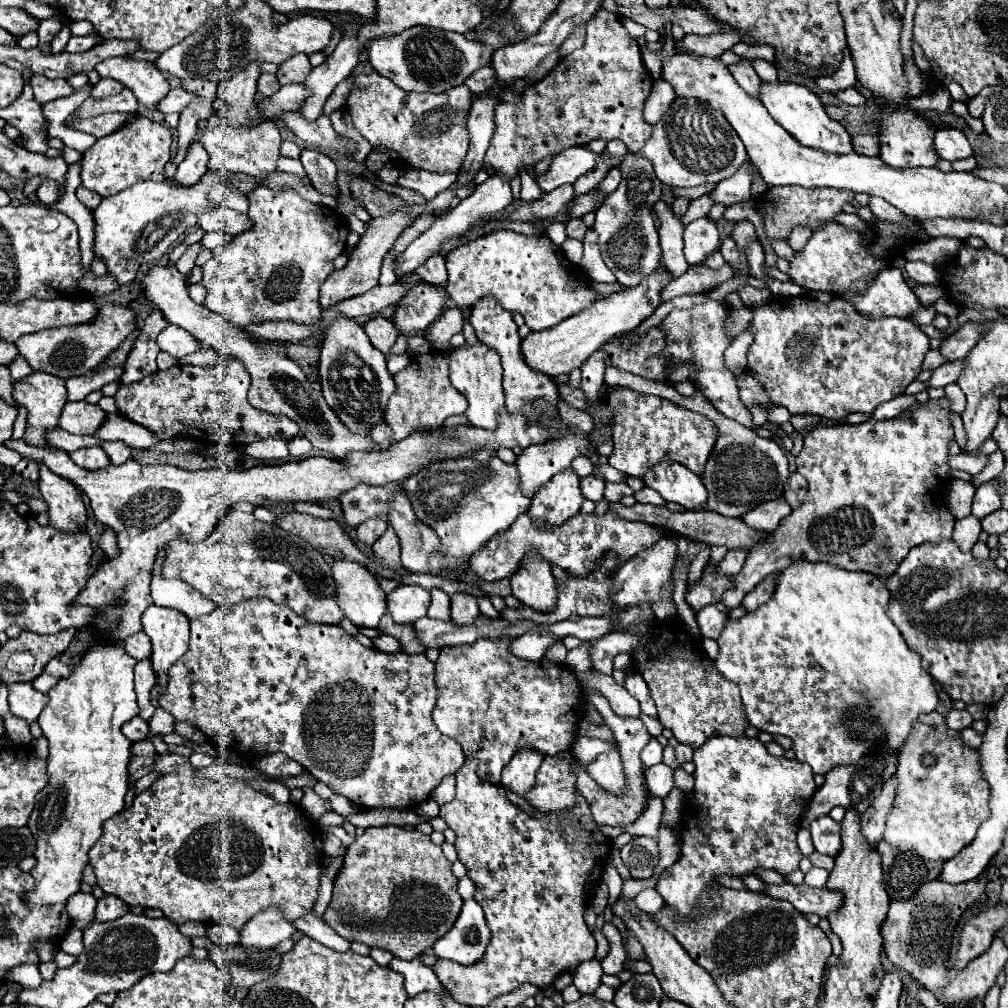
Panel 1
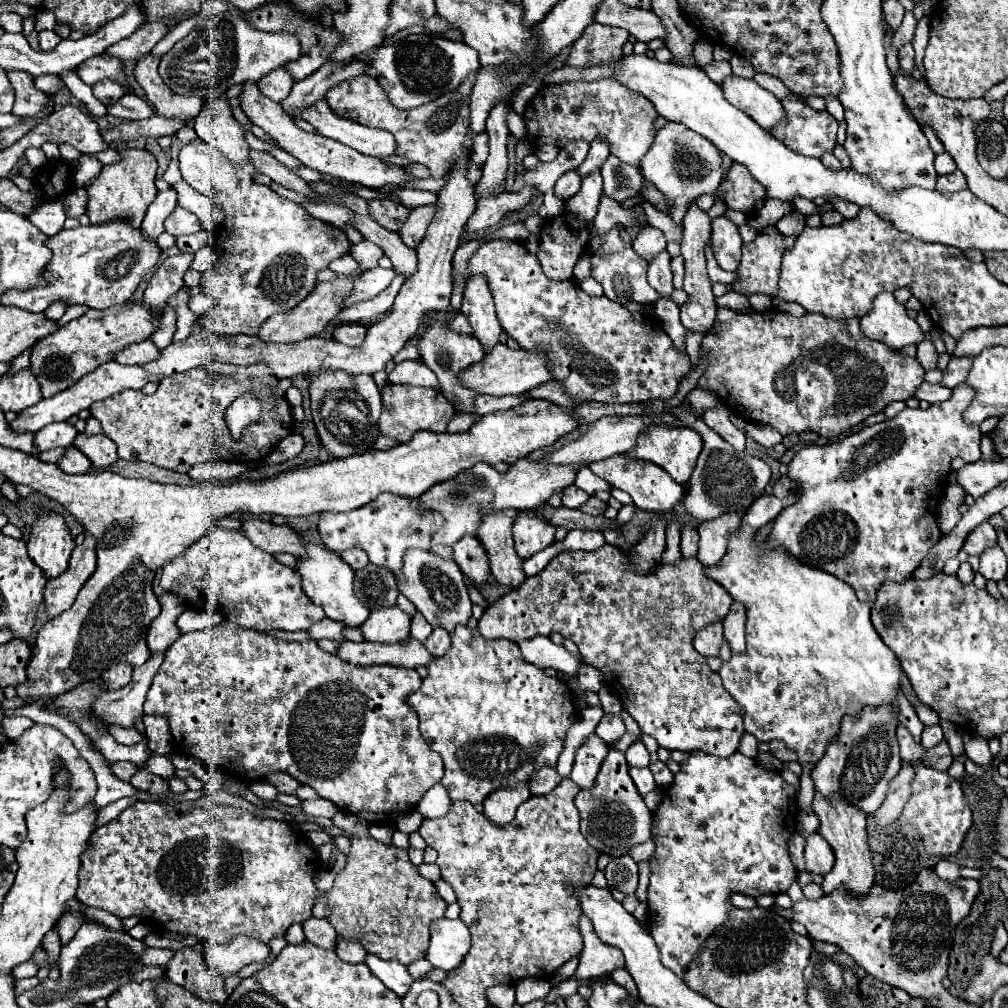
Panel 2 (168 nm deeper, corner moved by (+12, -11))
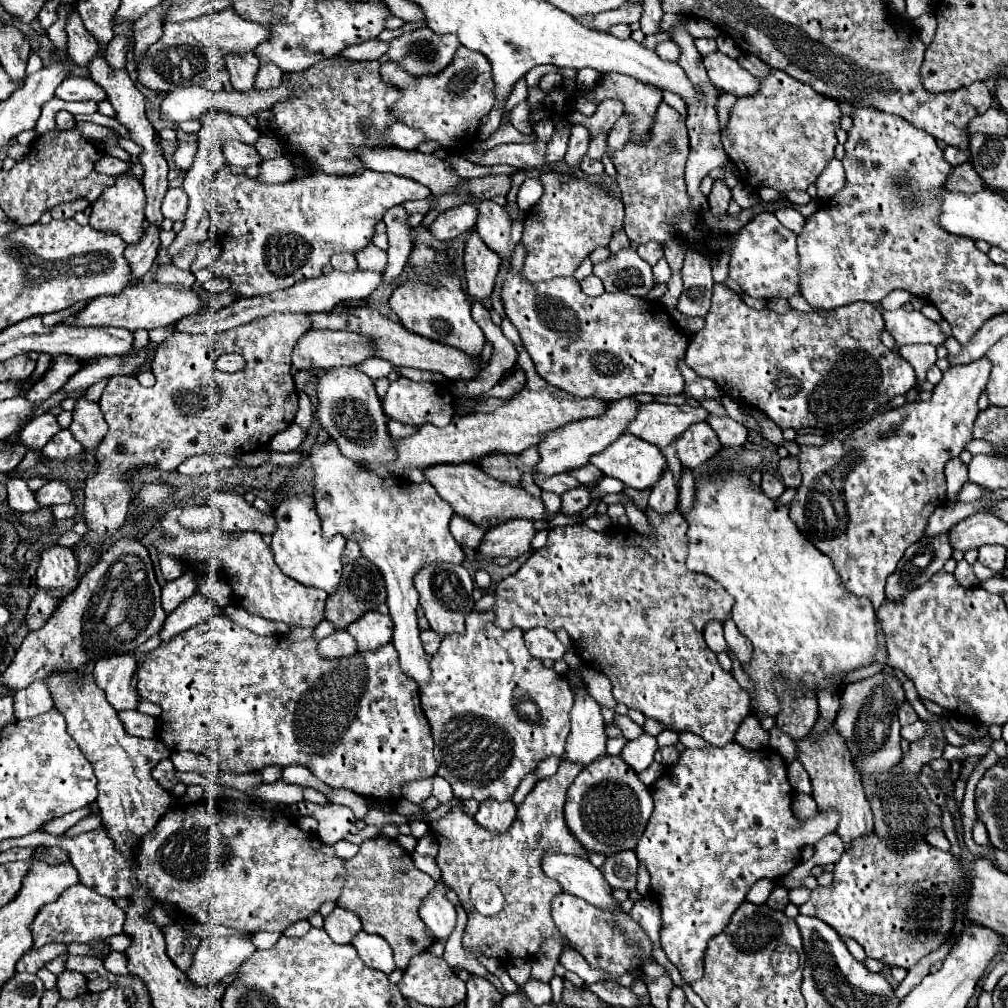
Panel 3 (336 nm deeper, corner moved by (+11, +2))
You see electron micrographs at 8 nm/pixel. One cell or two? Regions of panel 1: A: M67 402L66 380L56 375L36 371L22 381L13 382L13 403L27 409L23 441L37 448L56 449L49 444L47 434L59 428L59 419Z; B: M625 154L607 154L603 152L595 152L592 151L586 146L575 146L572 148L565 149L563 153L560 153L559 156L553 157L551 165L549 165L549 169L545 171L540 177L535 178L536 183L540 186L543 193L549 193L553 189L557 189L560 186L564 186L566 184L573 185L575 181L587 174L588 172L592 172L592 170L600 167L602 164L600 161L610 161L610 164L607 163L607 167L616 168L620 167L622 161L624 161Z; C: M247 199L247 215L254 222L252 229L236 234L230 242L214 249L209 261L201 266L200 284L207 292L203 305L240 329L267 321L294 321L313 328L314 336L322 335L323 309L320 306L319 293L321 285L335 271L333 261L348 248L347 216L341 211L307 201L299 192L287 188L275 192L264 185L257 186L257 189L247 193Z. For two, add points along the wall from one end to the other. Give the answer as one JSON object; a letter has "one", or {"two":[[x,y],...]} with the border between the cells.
{"A":"one","B":"one","C":"one"}

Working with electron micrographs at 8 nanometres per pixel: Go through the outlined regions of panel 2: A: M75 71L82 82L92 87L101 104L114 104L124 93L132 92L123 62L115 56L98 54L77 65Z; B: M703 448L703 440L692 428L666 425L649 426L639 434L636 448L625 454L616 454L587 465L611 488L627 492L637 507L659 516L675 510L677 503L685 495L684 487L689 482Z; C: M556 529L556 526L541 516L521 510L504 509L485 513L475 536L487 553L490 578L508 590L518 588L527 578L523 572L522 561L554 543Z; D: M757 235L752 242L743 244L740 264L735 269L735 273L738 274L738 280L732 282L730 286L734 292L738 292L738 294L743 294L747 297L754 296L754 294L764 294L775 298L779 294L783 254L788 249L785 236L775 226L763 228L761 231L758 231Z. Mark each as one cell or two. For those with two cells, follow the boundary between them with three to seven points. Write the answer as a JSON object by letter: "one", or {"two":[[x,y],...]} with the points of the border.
{"A":{"two":[[90,86],[101,79],[114,78],[122,85],[125,92]]},"B":{"two":[[624,454],[629,457],[652,461],[659,465],[683,488]]},"C":{"two":[[523,513],[514,520],[511,527],[513,548],[522,560]]},"D":"one"}

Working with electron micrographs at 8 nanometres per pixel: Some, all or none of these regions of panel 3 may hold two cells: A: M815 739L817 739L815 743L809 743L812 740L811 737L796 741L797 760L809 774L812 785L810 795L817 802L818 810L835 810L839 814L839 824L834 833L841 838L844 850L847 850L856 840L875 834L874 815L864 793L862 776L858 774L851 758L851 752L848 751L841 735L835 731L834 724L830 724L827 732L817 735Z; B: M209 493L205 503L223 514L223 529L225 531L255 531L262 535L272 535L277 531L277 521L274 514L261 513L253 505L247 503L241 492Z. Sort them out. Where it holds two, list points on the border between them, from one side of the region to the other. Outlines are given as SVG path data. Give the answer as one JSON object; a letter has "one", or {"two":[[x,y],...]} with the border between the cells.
{"A":"one","B":"one"}

